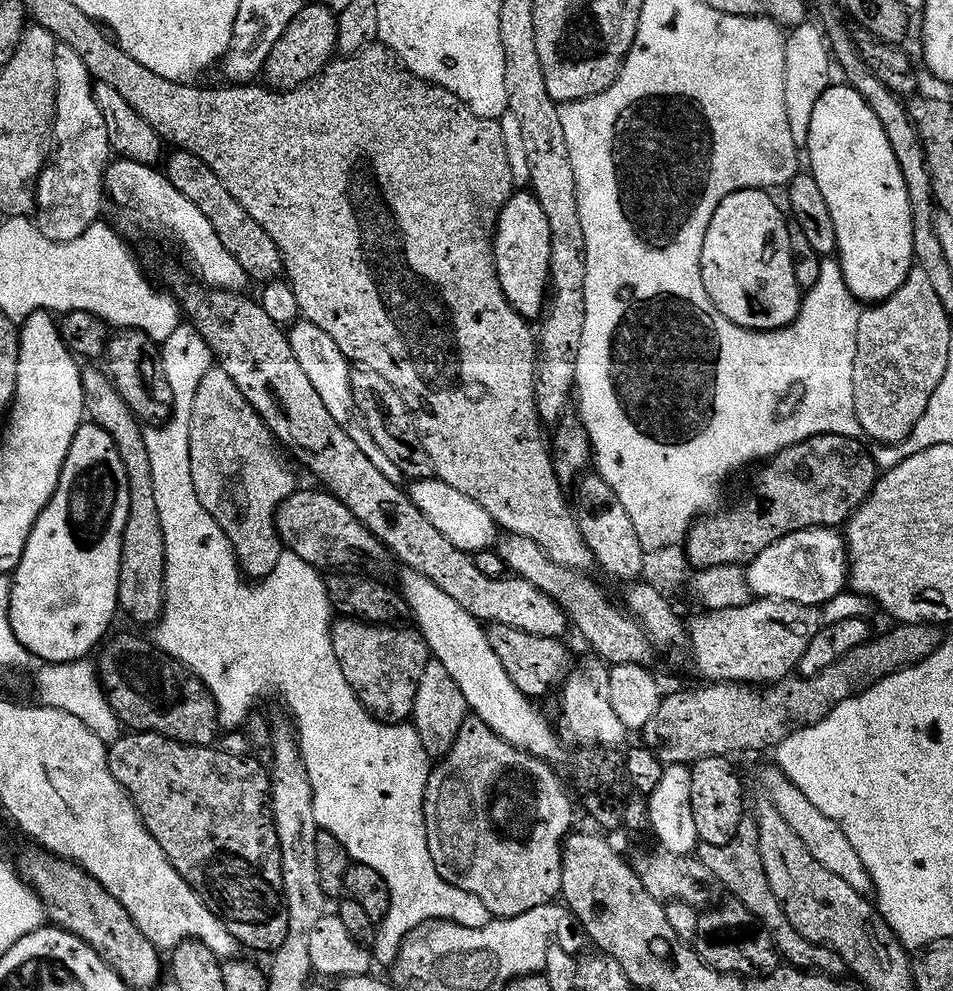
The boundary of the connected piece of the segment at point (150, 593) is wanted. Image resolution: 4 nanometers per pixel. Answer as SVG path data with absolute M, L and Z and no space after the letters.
M84 366L80 369L84 410L91 423L102 426L102 430L106 430L106 434L110 434L110 438L114 438L114 446L118 446L118 458L122 458L122 466L126 466L128 493L130 494L126 526L122 530L116 602L121 613L125 612L130 619L137 620L140 624L152 626L160 619L160 612L164 608L164 539L162 538L162 518L158 518L158 505L154 499L154 478L150 474L150 454L146 454L146 442L141 421L132 413L130 406L126 406L126 402L118 394L116 387L112 385L107 371L103 367L96 367L100 366Z

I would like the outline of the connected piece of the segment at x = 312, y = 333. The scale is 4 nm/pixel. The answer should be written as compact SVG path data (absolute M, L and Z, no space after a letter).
M303 318L297 319L296 323L287 329L287 334L290 350L294 350L294 358L298 358L298 366L302 366L307 380L313 384L318 398L322 398L322 406L326 406L326 411L333 416L334 422L338 422L338 426L342 426L342 430L346 430L346 434L354 438L358 450L362 450L362 454L366 454L366 458L370 458L370 462L374 462L374 466L378 466L378 470L382 470L386 478L399 481L401 475L398 466L394 466L394 462L390 462L390 458L386 458L386 454L378 450L374 438L370 438L370 430L366 430L363 420L357 417L354 394L350 390L353 365L342 354L338 342L334 342L334 338L326 334L326 330Z

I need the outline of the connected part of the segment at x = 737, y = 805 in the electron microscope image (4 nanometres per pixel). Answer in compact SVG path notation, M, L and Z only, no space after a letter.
M707 756L691 765L690 810L694 814L694 830L701 844L722 846L734 838L741 820L745 819L744 784L728 756Z

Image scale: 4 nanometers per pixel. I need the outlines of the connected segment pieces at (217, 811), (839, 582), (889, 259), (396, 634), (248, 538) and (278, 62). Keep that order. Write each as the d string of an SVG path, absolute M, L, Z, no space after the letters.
M125 731L115 741L107 745L108 769L110 774L127 790L128 797L134 802L146 830L162 846L166 858L178 870L178 874L202 898L202 902L209 910L223 922L226 930L234 934L237 945L253 948L256 952L271 954L278 946L282 946L282 938L286 938L286 902L284 901L284 887L282 886L282 858L278 850L278 834L276 824L272 820L272 806L270 803L270 772L261 764L255 755L239 756L236 752L227 752L224 748L216 748L207 744L184 744L181 740L172 740L157 732Z
M803 528L766 546L766 550L762 550L753 560L748 561L746 571L753 597L821 606L839 592L845 591L848 584L848 550L839 531L830 528Z
M843 82L829 83L824 93L814 104L810 114L807 167L812 173L814 182L822 190L826 198L826 206L830 206L830 218L834 218L834 234L836 235L836 252L842 270L842 278L846 278L846 286L850 286L850 294L854 294L861 302L879 302L884 300L902 282L906 282L908 271L914 266L912 258L912 215L910 202L906 198L906 182L902 182L902 170L898 170L898 162L894 158L894 150L886 138L886 130L882 130L882 122L870 110L868 103Z
M340 616L332 621L334 658L338 658L338 666L362 706L375 720L380 720L383 724L399 724L411 717L414 694L418 694L418 678L422 678L422 670L430 658L427 643L417 629L412 626L400 627L404 626L365 624L364 621L353 620L350 616Z
M219 366L209 368L198 382L188 441L190 478L202 510L222 526L222 534L232 544L245 577L262 578L270 574L278 566L282 551L276 532L276 511L298 481L276 453L274 437L261 422L260 415L244 401L230 374Z
M310 2L294 14L294 22L282 30L282 38L274 42L264 63L263 79L277 90L296 88L314 78L333 59L336 49L337 13L322 2Z

